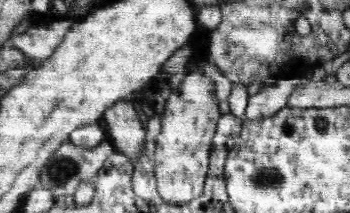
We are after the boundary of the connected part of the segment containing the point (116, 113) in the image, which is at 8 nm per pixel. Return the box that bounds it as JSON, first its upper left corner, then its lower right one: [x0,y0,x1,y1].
[104,100,147,165]

